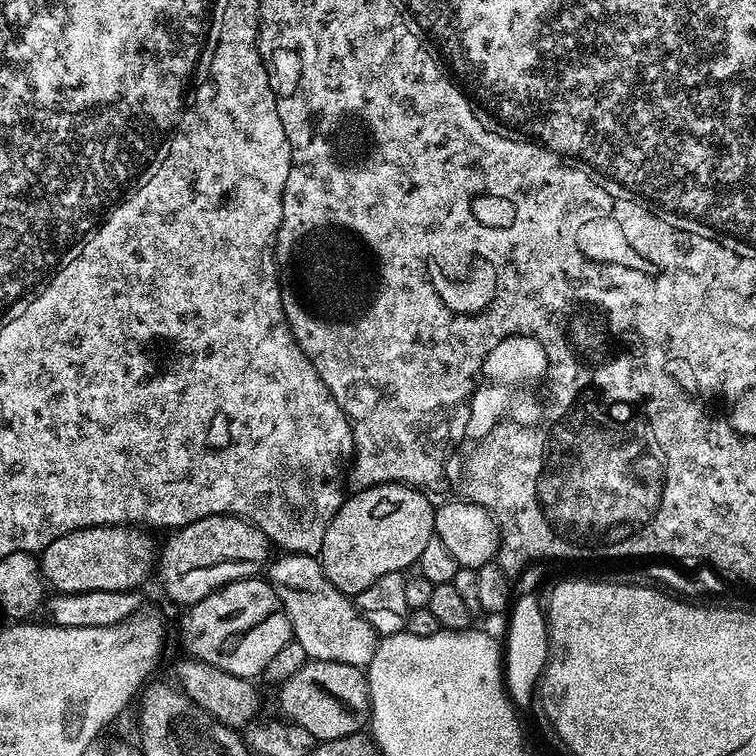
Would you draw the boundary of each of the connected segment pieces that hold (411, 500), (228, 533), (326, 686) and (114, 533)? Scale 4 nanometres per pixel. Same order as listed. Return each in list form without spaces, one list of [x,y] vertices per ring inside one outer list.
[[[376,484],[373,488],[361,492],[353,491],[351,495],[349,500],[347,497],[341,503],[334,518],[330,518],[330,526],[326,526],[326,538],[322,538],[322,550],[318,559],[326,578],[333,586],[342,594],[354,598],[362,594],[366,586],[374,586],[378,578],[386,574],[404,572],[419,561],[426,542],[434,538],[436,508],[419,488],[410,488],[407,484]]]
[[[211,516],[210,518],[202,518],[193,524],[187,524],[185,528],[175,529],[171,533],[172,536],[164,544],[164,549],[158,552],[158,572],[160,568],[160,584],[164,587],[164,592],[179,606],[187,606],[196,604],[202,598],[206,598],[206,594],[210,594],[214,590],[218,590],[222,586],[226,586],[235,580],[247,580],[255,577],[256,572],[265,567],[269,563],[268,548],[270,542],[262,534],[260,528],[256,528],[253,524],[249,524],[247,520],[241,520],[238,516]]]
[[[309,660],[279,688],[283,719],[305,728],[318,742],[364,732],[369,723],[372,703],[364,668],[342,662]]]
[[[136,526],[79,528],[62,538],[54,538],[39,553],[40,575],[45,585],[56,594],[82,594],[90,590],[139,589],[140,583],[154,568],[154,548],[147,531]]]

